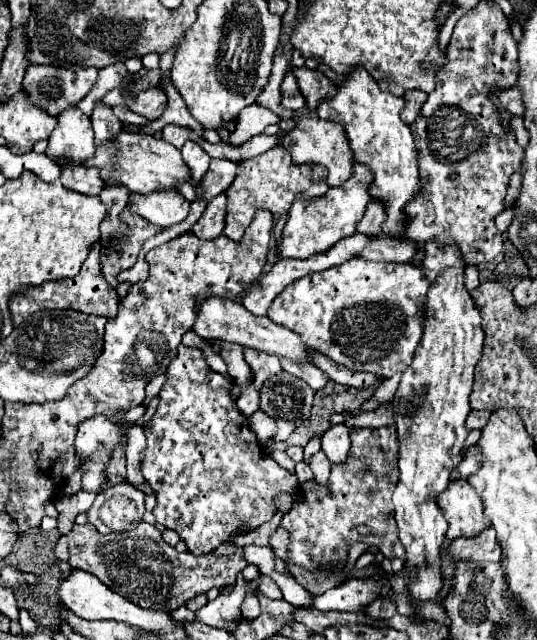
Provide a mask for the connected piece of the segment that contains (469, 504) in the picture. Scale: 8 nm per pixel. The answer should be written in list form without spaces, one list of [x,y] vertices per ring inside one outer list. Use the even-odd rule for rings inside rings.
[[[452,480],[448,488],[440,496],[436,496],[436,502],[442,508],[444,518],[448,520],[446,536],[450,540],[460,536],[478,536],[480,532],[490,528],[488,520],[482,514],[484,508],[480,504],[480,496],[466,480]]]

